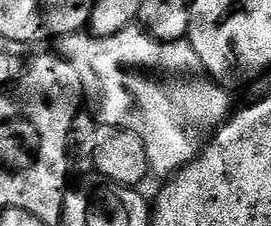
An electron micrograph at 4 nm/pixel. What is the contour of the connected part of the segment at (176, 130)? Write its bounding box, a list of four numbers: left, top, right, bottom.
[53,27,233,179]

